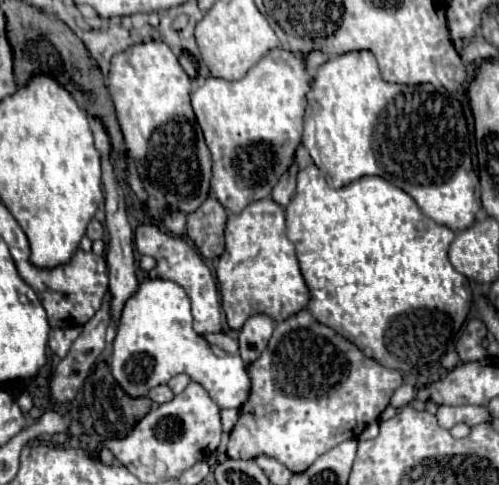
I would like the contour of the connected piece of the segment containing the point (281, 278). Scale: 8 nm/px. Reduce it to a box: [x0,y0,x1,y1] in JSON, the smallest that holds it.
[216,198,308,330]

